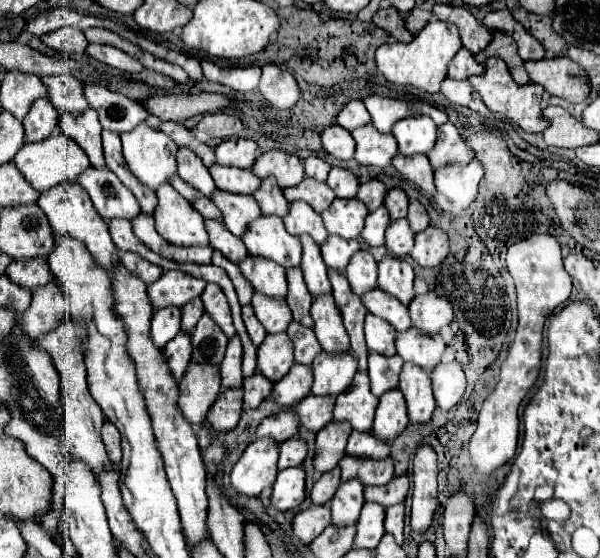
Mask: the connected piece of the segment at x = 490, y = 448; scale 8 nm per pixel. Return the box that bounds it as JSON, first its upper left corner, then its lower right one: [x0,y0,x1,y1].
[470,233,572,473]

